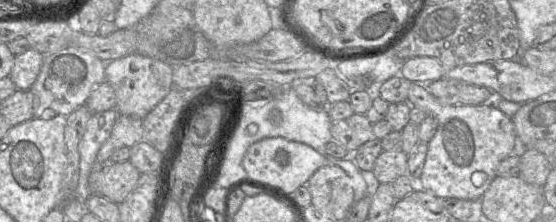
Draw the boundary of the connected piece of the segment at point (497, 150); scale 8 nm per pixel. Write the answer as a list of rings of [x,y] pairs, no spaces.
[[[412,83],[407,101],[412,107],[433,116],[438,128],[428,143],[428,151],[418,187],[442,198],[479,200],[497,176],[499,163],[518,150],[518,137],[510,117],[492,104],[449,105],[443,104],[427,90],[425,84]]]

